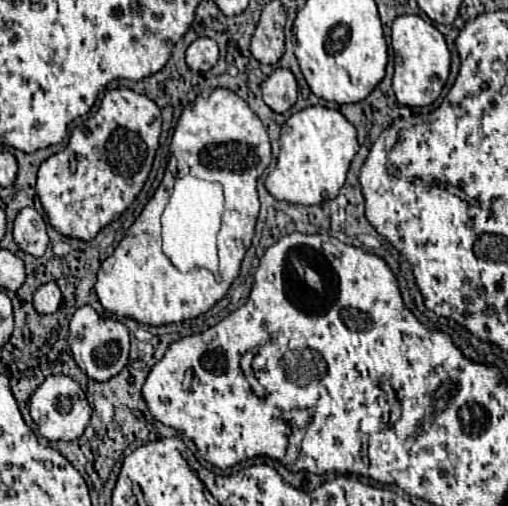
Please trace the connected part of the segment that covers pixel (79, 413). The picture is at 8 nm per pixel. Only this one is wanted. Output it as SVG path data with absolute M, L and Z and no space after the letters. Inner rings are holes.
M67 374L47 376L45 382L31 396L29 412L35 420L35 424L39 426L39 432L47 440L75 440L83 434L83 430L91 418L91 406L87 402L85 390Z

